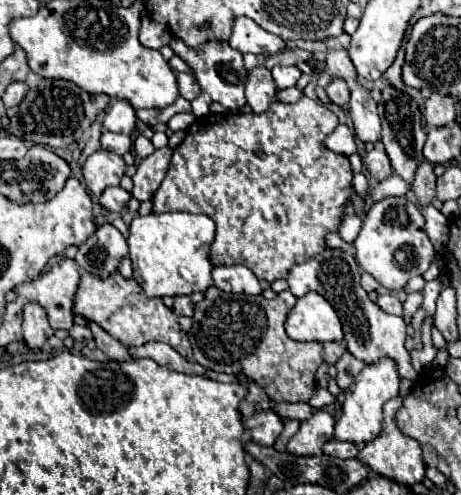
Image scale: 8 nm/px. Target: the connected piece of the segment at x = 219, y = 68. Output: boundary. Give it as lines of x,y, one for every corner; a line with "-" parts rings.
174,37
170,41
170,47
174,49
176,55
180,55
192,67
194,77
198,79
198,83
202,87
202,95
192,101
192,113
196,117
206,117
208,115
208,107
214,101
224,105
226,109
238,109
238,107
246,105
244,87
246,87
246,81
248,81
248,71
244,69
242,53
240,51
230,49
226,41
208,41
208,43
200,45
198,49
190,49
178,37

